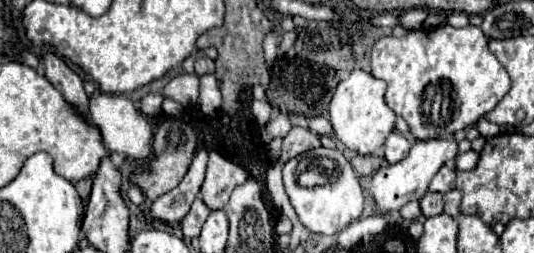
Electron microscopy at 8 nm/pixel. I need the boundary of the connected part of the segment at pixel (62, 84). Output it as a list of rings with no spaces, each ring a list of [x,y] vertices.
[[[45,53],[43,65],[45,65],[45,77],[53,83],[53,87],[59,89],[71,105],[77,105],[85,117],[89,117],[89,97],[83,89],[81,77],[55,53]]]

